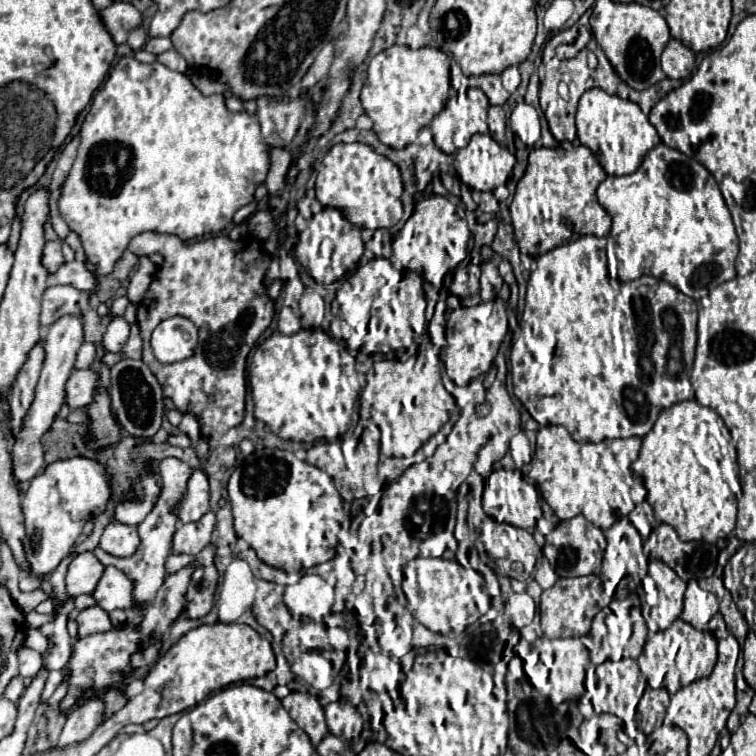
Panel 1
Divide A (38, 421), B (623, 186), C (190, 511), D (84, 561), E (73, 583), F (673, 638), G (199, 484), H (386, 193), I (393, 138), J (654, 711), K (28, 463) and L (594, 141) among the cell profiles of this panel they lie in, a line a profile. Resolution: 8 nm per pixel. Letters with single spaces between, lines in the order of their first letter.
A K
B
C G
D E
F
H
I
J
L

